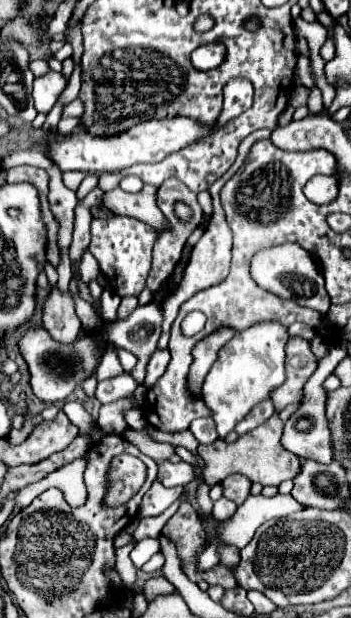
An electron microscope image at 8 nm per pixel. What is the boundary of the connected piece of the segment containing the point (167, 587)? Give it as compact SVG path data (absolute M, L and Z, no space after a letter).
M151 576L143 586L145 600L149 600L149 602L159 594L171 594L171 592L175 592L175 586L165 576Z

